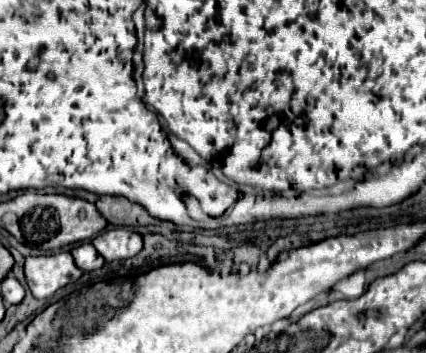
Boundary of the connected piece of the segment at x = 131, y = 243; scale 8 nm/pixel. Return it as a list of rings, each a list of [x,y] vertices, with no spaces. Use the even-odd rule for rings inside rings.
[[[116,227],[116,229],[104,231],[98,237],[94,237],[92,245],[110,263],[110,261],[128,259],[128,257],[134,257],[136,253],[140,253],[142,235],[122,229],[122,227]]]

